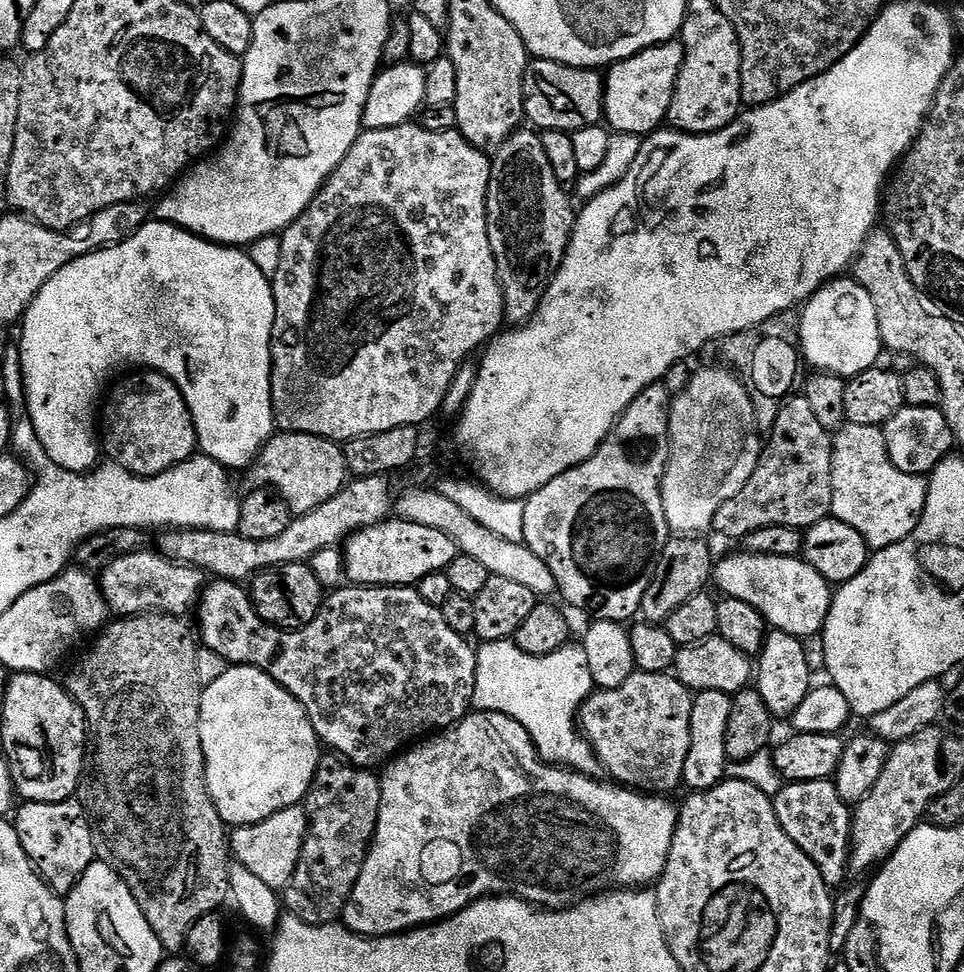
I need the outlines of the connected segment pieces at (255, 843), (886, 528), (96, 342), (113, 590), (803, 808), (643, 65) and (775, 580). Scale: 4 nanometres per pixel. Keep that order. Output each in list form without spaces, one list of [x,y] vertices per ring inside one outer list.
[[[297,806],[282,810],[257,824],[237,827],[230,836],[230,852],[235,863],[246,866],[246,870],[250,870],[254,878],[262,878],[266,886],[283,890],[292,881],[306,837],[308,837],[308,813],[303,807]]]
[[[845,423],[832,436],[832,478],[831,515],[858,530],[869,549],[894,546],[918,526],[928,497],[927,479],[906,474],[890,462],[883,427]]]
[[[149,219],[126,242],[113,244],[109,247],[87,252],[77,260],[70,261],[54,278],[42,286],[42,290],[28,305],[27,312],[22,317],[24,329],[20,332],[20,371],[24,382],[23,399],[28,400],[27,419],[31,420],[46,454],[59,468],[71,472],[87,473],[97,467],[102,452],[98,447],[98,409],[102,404],[102,397],[109,387],[108,379],[115,368],[132,368],[128,370],[147,370],[161,372],[166,378],[174,382],[174,386],[186,398],[186,406],[192,415],[196,443],[203,455],[214,458],[223,468],[247,469],[256,456],[264,449],[268,439],[274,434],[274,417],[272,415],[272,331],[276,321],[276,303],[272,293],[272,281],[264,272],[247,256],[247,251],[227,244],[213,244],[202,236],[167,224],[164,220]]]
[[[141,550],[134,554],[119,556],[99,573],[100,592],[104,595],[104,601],[108,603],[109,613],[116,618],[145,614],[187,617],[187,612],[191,613],[199,605],[206,588],[205,573],[185,564],[167,560],[159,551],[148,551]]]
[[[832,780],[785,783],[780,792],[772,797],[772,805],[790,842],[794,842],[794,846],[798,846],[798,850],[802,850],[802,854],[806,854],[806,858],[818,866],[829,889],[839,889],[845,883],[844,871],[847,873],[850,868],[854,812],[838,794],[835,783]]]
[[[679,42],[644,48],[625,60],[611,65],[604,85],[604,120],[613,133],[625,132],[644,138],[667,121],[674,86],[684,61],[684,45]]]
[[[737,551],[737,556],[728,556],[714,568],[714,584],[724,591],[730,600],[746,602],[764,616],[764,623],[777,632],[809,638],[823,633],[824,623],[832,605],[833,589],[828,580],[818,574],[804,559],[795,556],[778,558]]]

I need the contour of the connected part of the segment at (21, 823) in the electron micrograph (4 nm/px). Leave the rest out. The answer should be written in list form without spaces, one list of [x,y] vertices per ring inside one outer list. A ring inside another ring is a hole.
[[[79,799],[63,800],[57,804],[24,802],[19,808],[15,813],[14,823],[18,838],[22,842],[22,850],[26,850],[30,862],[53,892],[57,894],[71,892],[73,886],[79,882],[80,875],[93,864],[96,854],[92,828],[88,825]]]

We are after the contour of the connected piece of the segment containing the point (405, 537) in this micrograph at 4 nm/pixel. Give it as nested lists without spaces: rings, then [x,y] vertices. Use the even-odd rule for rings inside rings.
[[[389,518],[348,537],[342,553],[344,575],[353,585],[391,588],[416,586],[427,575],[445,571],[456,559],[458,549],[442,530],[430,530],[430,526]]]

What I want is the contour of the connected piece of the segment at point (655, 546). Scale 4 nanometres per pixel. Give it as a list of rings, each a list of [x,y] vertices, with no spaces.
[[[662,382],[642,390],[589,460],[577,468],[566,470],[566,474],[558,474],[554,482],[527,497],[524,543],[538,554],[538,558],[542,558],[542,562],[546,562],[546,566],[550,566],[559,595],[564,595],[563,603],[569,609],[589,612],[589,617],[597,620],[617,622],[631,621],[631,616],[639,613],[640,603],[654,578],[662,550],[670,539],[662,486],[670,455],[668,431],[673,399]]]

